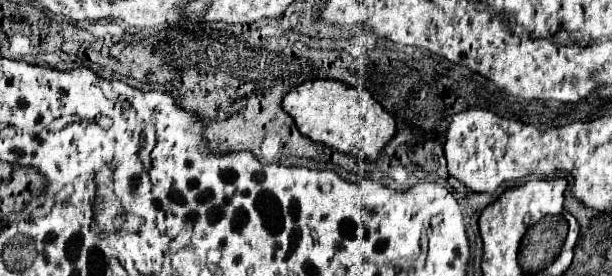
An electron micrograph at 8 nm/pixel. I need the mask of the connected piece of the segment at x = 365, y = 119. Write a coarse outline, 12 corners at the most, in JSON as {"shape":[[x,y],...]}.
{"shape":[[305,82],[283,100],[303,136],[377,162],[397,134],[369,94]]}

